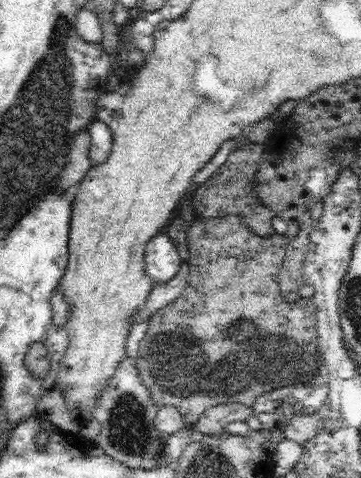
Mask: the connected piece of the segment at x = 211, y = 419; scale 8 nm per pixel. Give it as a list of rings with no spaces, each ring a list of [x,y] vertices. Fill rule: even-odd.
[[[240,402],[217,404],[203,412],[203,415],[193,425],[193,430],[199,431],[204,436],[221,435],[224,434],[228,424],[235,421],[246,421],[252,415],[252,407]]]

